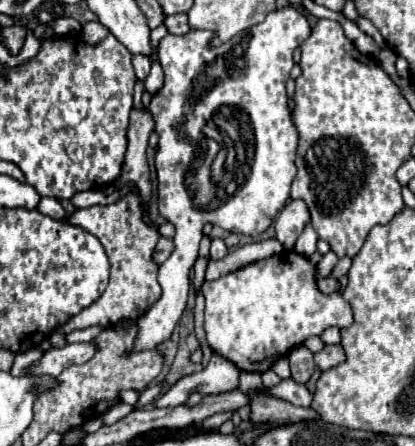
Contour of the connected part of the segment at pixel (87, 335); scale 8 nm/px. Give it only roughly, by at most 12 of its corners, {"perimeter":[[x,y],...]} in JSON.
{"perimeter":[[100,326],[66,334],[66,344],[90,342],[100,334]]}

